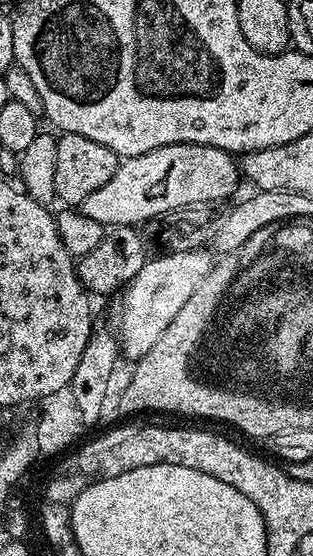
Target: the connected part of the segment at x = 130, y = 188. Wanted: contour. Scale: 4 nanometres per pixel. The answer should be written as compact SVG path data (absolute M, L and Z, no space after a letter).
M170 144L126 157L117 174L101 190L93 190L85 198L81 210L96 222L122 230L154 222L178 208L194 208L196 204L215 206L218 200L230 201L239 188L239 180L241 168L232 153L204 144Z

